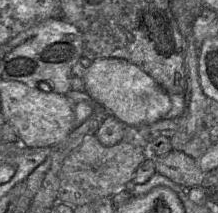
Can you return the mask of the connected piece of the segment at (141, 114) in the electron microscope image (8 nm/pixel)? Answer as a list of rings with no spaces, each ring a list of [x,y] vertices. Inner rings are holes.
[[[101,58],[91,62],[83,77],[85,92],[126,126],[151,124],[171,110],[170,95],[138,66],[118,58]]]

